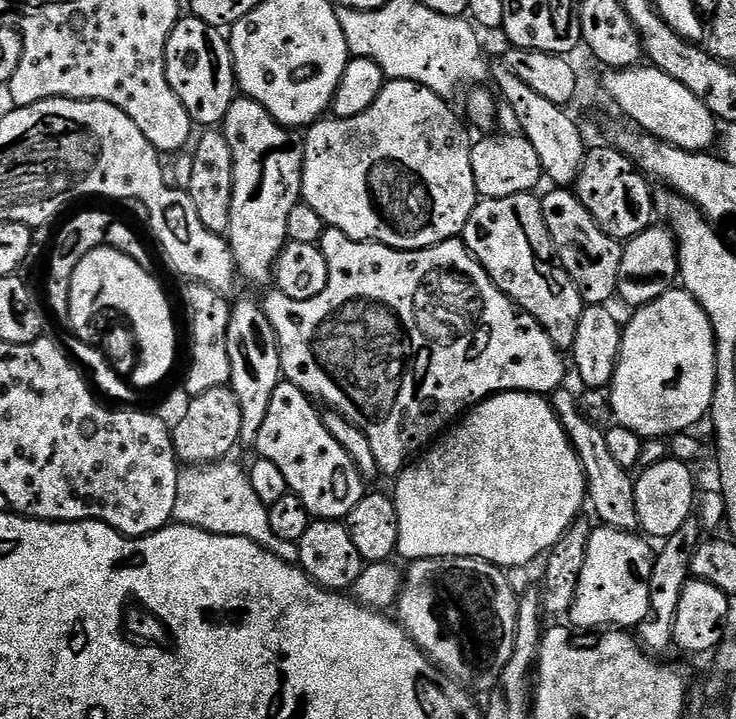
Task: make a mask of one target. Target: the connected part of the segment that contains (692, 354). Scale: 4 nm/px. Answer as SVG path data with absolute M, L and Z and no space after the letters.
M676 286L671 291L662 294L654 302L641 304L635 309L636 312L629 318L628 324L623 325L622 335L620 338L620 357L616 363L616 372L612 376L610 393L612 392L612 412L616 415L615 423L621 428L634 430L641 438L671 438L677 433L687 433L700 419L709 415L714 386L716 385L716 339L712 330L712 323L702 310L702 306L690 293L684 291L683 287Z

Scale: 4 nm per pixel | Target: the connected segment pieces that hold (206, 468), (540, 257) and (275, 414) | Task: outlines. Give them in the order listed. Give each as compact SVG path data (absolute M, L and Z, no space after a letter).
M232 462L188 466L181 471L178 494L172 511L175 523L189 524L219 536L250 538L267 552L282 558L282 562L299 565L299 547L278 538L274 530L270 530L268 505L260 501L258 494L254 494L254 486L250 486L247 471L236 464L228 463Z
M531 192L514 194L501 200L481 199L466 222L462 239L469 252L486 270L486 274L490 274L498 290L510 297L520 311L530 313L548 331L548 337L555 342L557 348L571 349L574 334L578 330L578 318L582 318L586 305L580 297L580 288L570 278L570 274L566 274L566 270L560 267L552 251L552 239L542 218L539 199Z
M282 382L274 390L274 398L270 398L270 410L266 410L266 420L262 422L262 430L258 430L254 451L259 459L274 462L274 466L282 470L289 493L297 496L302 506L306 506L309 517L343 521L366 495L366 481L354 466L350 454L346 454L346 450L342 450L342 446L334 442L334 434L326 430L317 405L303 390L293 384Z

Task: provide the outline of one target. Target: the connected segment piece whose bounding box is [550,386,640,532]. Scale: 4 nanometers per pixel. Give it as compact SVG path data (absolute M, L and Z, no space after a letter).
M565 386L551 393L550 403L584 467L584 477L588 483L587 503L590 508L592 504L597 518L600 519L597 521L603 527L617 528L623 532L636 532L640 528L640 519L636 509L636 486L633 477L629 469L618 466L618 462L614 462L614 457L610 455L610 449L606 446L605 429L595 428L584 417L584 412L580 409L580 404L570 388Z

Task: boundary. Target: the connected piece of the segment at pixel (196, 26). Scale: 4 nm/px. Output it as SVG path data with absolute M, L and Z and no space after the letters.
M188 14L174 26L166 42L164 57L170 90L182 98L182 106L186 106L193 125L223 125L226 110L230 110L230 106L238 99L236 71L228 36L221 29L211 28L197 16Z

